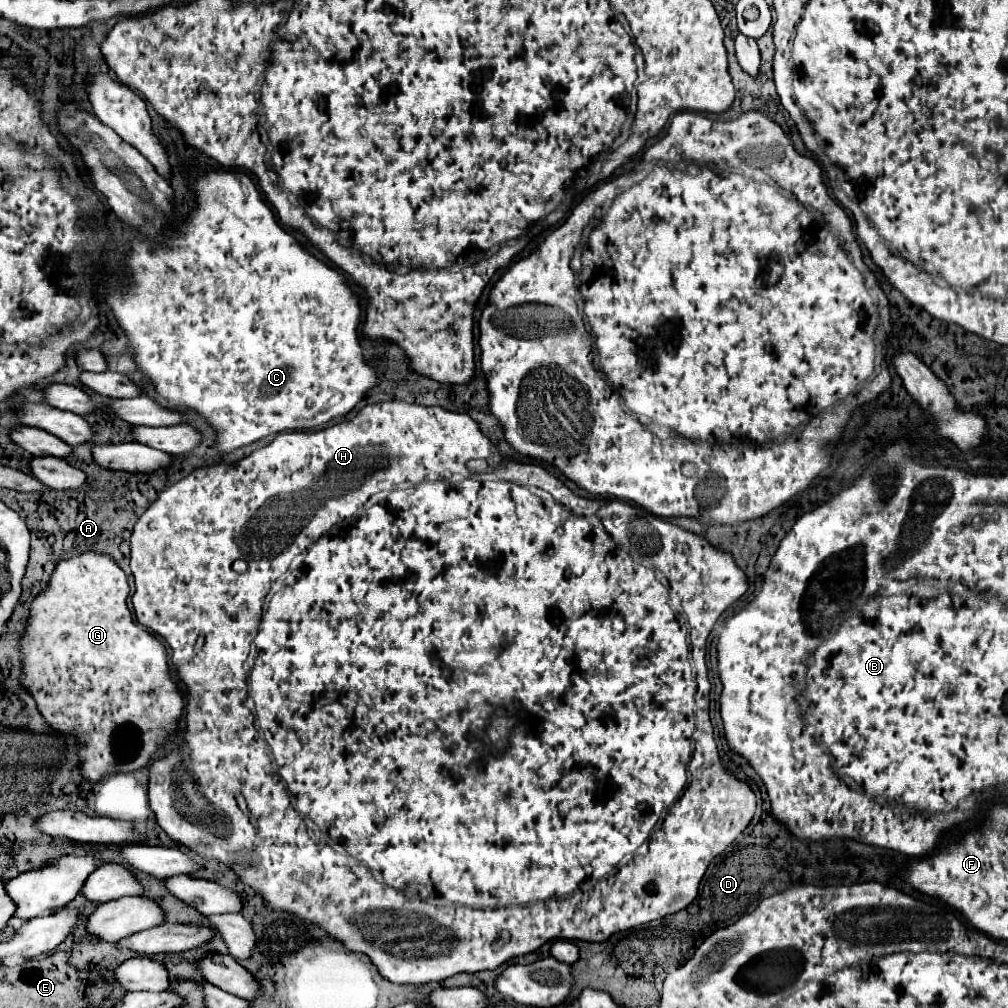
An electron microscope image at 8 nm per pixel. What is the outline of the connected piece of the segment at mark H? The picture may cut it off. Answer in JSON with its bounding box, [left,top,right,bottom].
[130,400,756,984]

